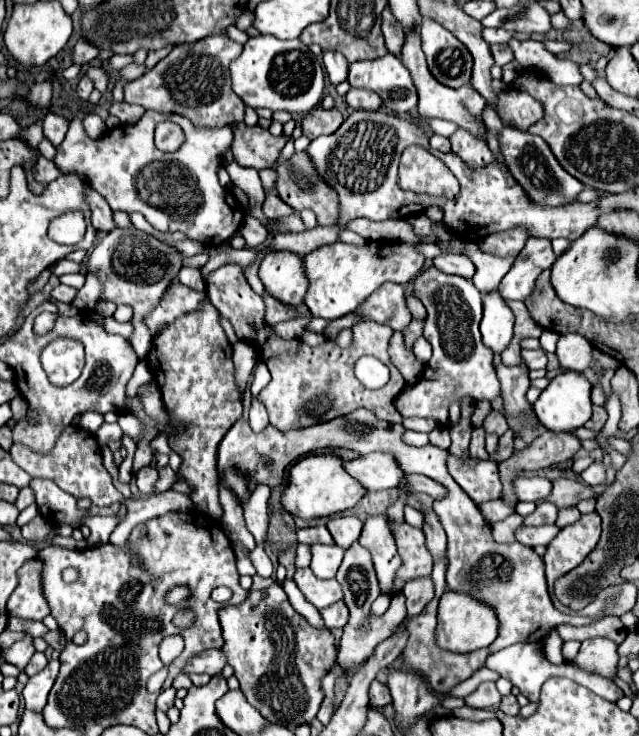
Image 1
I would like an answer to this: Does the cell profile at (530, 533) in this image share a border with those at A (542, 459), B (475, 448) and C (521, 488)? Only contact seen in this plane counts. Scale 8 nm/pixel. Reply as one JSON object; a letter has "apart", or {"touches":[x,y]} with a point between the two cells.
{"A":"apart","B":"apart","C":"apart"}

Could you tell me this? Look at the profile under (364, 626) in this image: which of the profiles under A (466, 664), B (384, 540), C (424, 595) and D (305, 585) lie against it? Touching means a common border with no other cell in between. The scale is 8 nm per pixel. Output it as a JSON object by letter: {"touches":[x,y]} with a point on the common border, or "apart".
{"A":{"touches":[398,624]},"B":{"touches":[372,565]},"C":{"touches":[405,603]},"D":{"touches":[341,587]}}

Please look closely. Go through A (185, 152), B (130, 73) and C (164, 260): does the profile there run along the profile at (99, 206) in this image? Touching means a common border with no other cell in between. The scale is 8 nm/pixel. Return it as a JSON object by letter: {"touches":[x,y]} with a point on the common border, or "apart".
{"A":{"touches":[101,196]},"B":"apart","C":{"touches":[109,230]}}

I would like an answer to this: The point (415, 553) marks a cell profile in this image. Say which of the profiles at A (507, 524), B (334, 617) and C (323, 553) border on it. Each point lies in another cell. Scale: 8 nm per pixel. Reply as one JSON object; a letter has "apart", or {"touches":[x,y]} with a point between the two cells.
{"A":"apart","B":"apart","C":"apart"}

